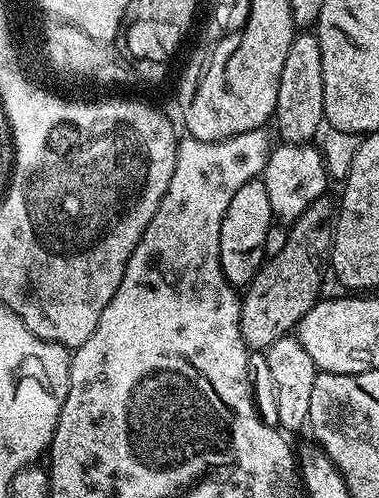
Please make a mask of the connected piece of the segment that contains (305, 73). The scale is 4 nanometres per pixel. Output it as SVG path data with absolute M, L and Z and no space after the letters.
M314 31L295 32L284 71L280 71L280 91L276 91L273 120L278 121L278 133L283 142L305 145L319 136L324 125L324 71L320 67L320 43Z

